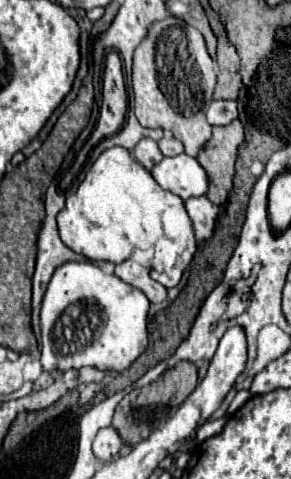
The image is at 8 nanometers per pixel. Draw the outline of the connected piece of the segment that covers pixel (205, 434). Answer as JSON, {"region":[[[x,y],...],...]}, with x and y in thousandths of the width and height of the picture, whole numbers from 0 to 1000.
{"region":[[[773,871],[698,883],[677,900],[677,925],[698,925],[698,916],[718,916],[725,908],[746,908],[753,900],[766,900],[766,883],[773,883]]]}

